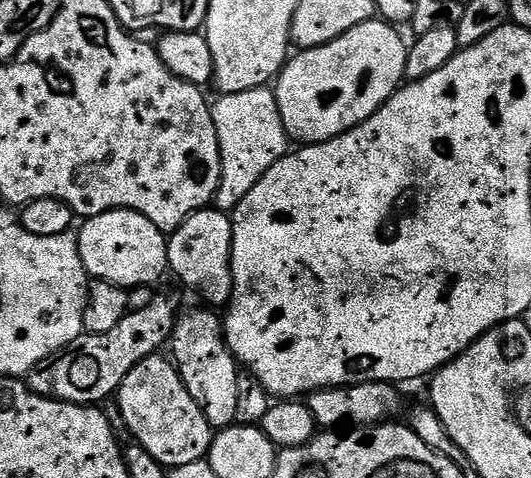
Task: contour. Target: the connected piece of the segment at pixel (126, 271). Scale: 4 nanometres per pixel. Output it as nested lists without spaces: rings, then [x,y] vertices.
[[[111,210],[102,212],[96,218],[89,218],[78,230],[82,264],[89,275],[98,282],[115,282],[117,284],[156,284],[160,273],[168,270],[168,239],[157,226],[144,218],[136,210]]]

